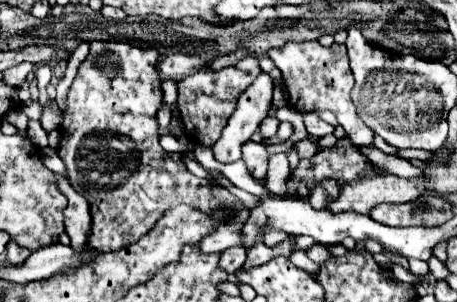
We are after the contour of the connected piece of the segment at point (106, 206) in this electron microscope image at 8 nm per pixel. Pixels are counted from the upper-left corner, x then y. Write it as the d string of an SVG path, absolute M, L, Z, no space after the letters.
M90 42L90 54L68 90L58 154L68 168L72 188L90 204L92 232L86 244L98 252L136 242L168 208L178 204L214 208L210 182L190 174L176 154L160 146L156 112L162 106L162 90L156 60L154 48Z

